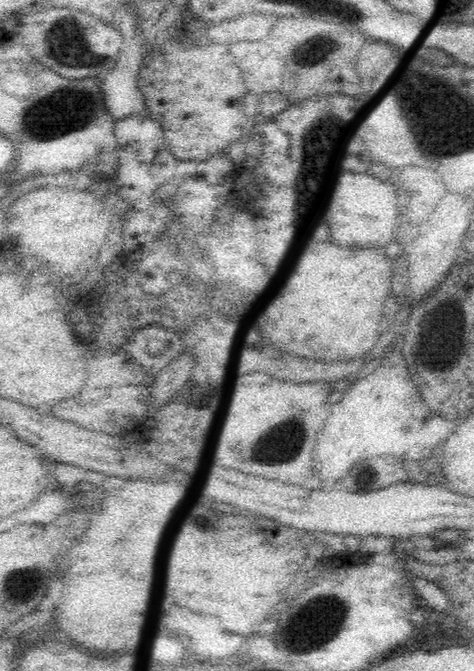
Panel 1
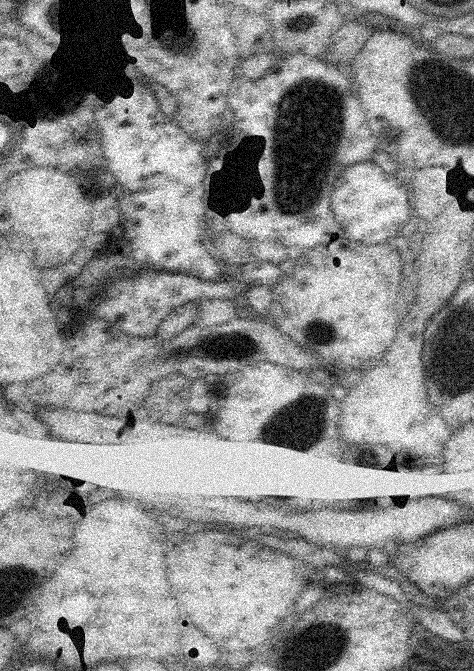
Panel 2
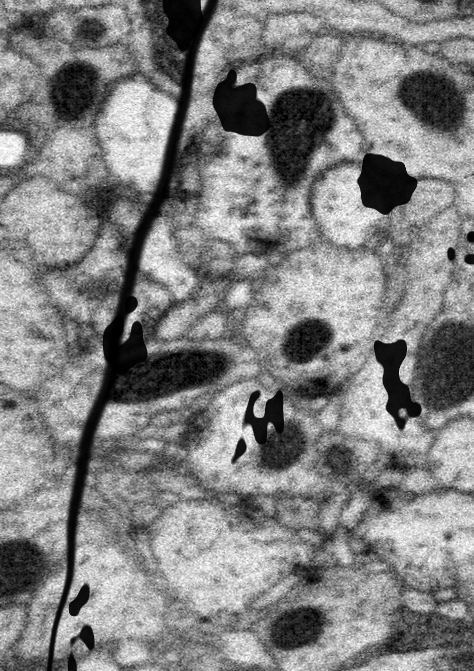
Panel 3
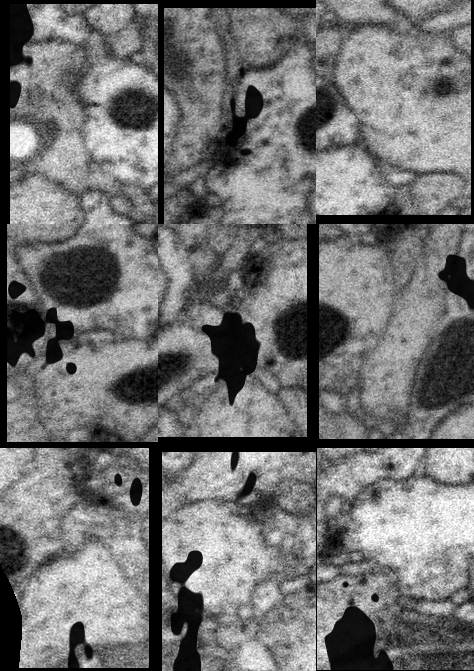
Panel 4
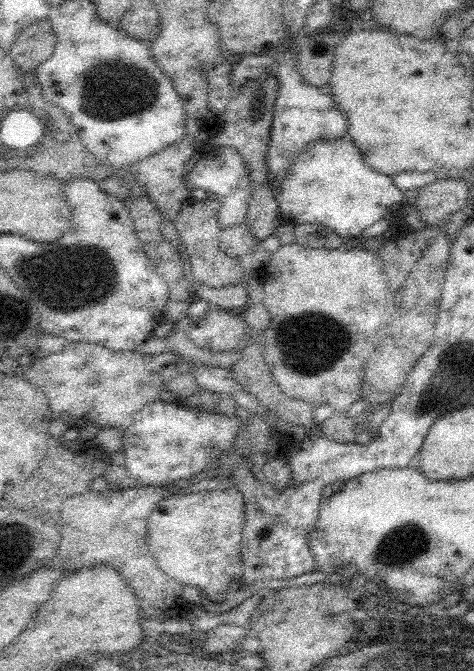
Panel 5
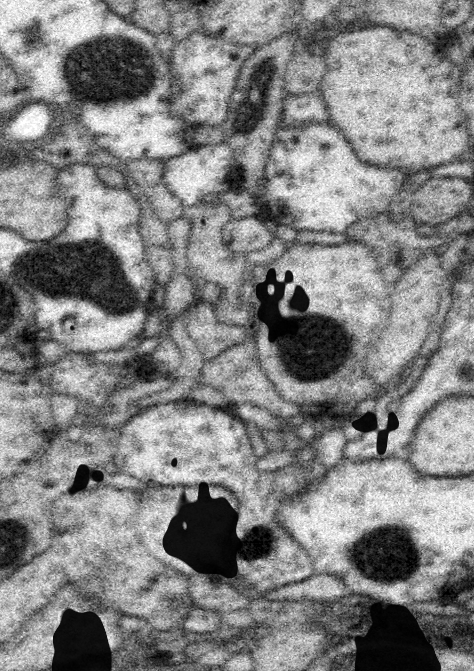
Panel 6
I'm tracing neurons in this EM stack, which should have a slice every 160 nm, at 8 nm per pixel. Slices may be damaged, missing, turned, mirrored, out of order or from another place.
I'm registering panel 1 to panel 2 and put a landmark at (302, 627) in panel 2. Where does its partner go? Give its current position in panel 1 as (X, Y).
(291, 601)

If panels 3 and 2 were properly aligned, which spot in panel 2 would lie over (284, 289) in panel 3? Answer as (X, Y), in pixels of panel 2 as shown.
(295, 279)

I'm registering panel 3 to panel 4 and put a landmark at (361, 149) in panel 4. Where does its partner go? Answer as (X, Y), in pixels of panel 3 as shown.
(353, 156)

